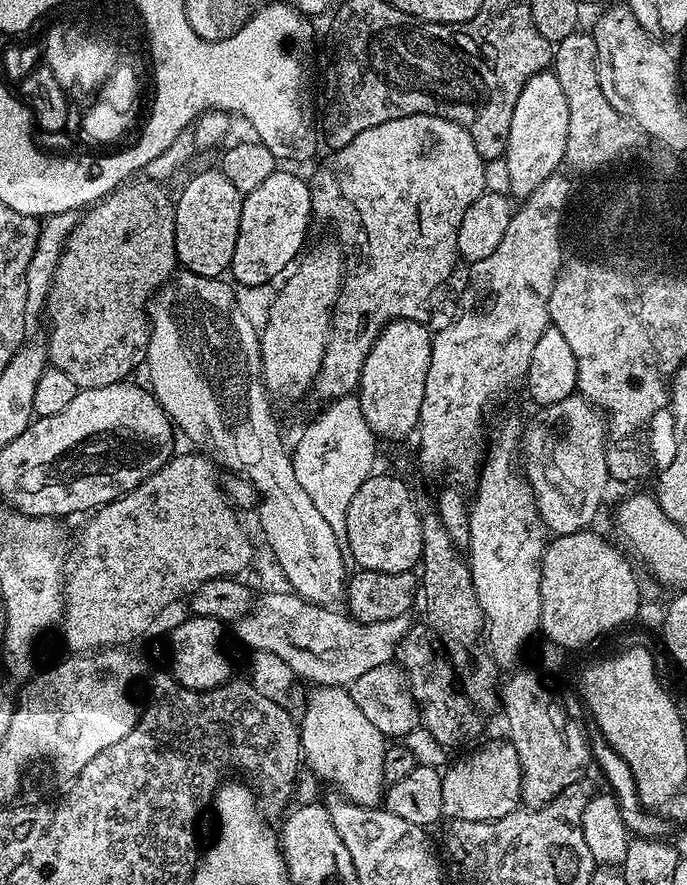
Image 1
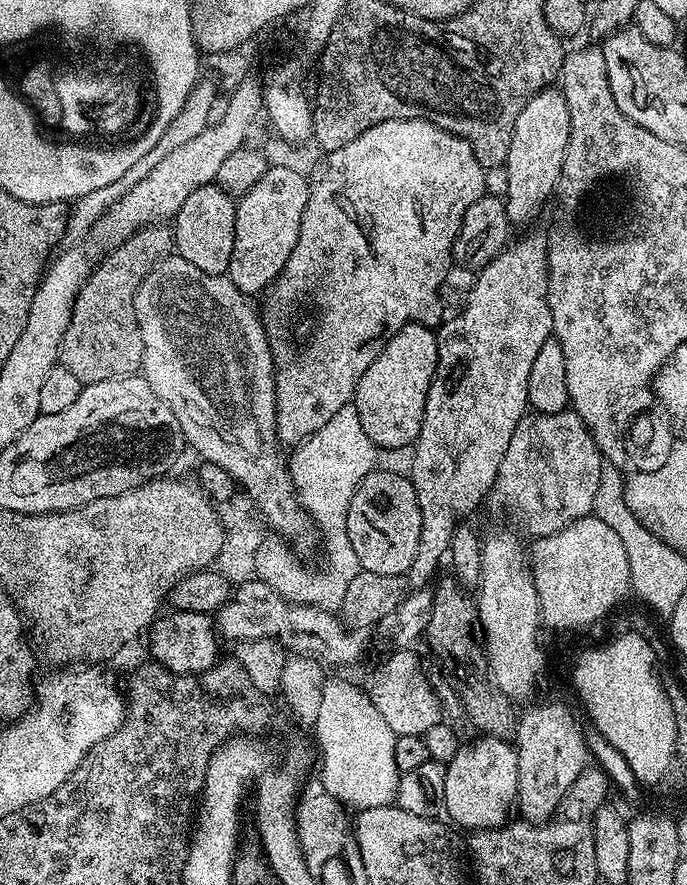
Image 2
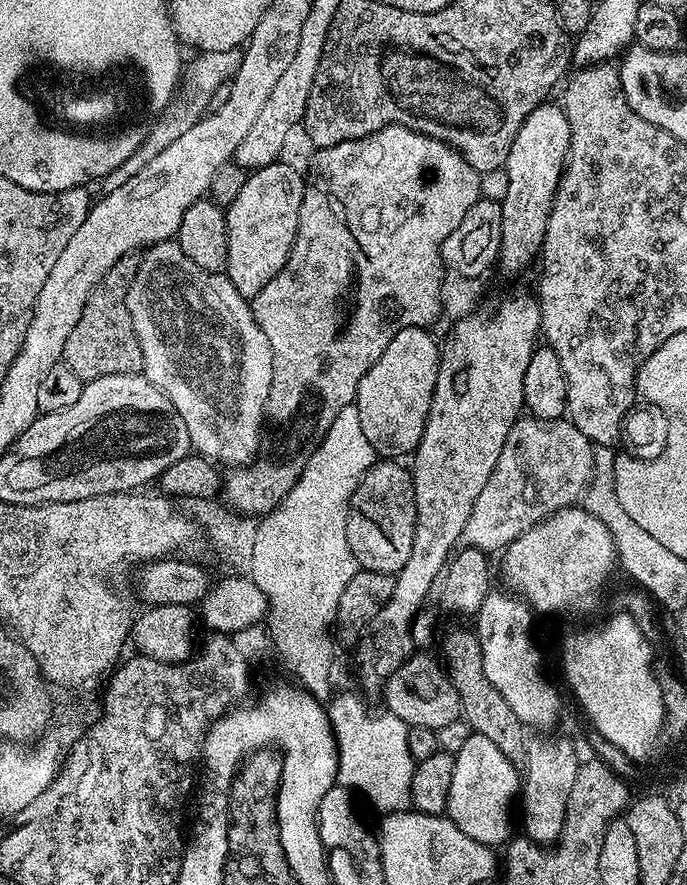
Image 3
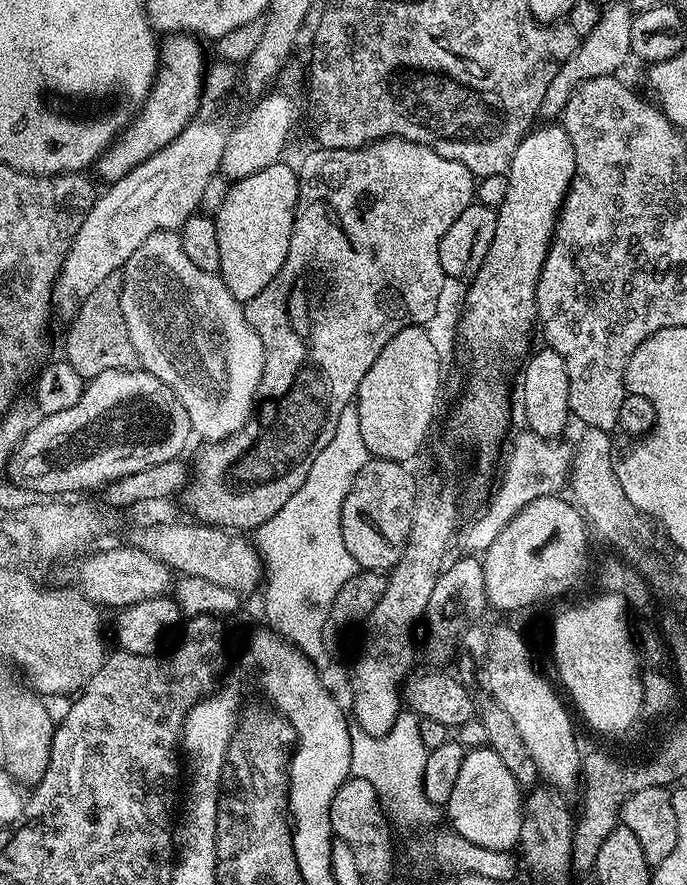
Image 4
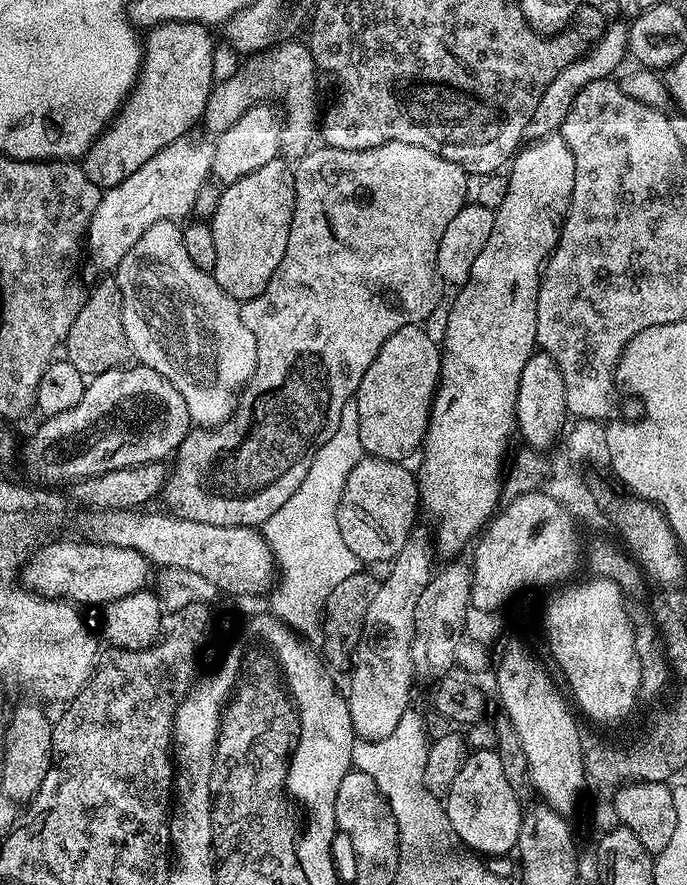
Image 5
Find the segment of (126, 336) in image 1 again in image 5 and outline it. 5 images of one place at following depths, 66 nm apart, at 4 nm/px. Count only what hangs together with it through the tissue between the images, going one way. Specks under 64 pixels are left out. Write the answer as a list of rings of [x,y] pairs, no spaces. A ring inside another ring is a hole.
[[[115,279],[102,281],[93,292],[91,289],[85,295],[82,310],[78,310],[78,318],[74,318],[74,326],[70,326],[70,334],[64,339],[62,348],[68,351],[65,353],[70,366],[86,378],[101,376],[129,363],[130,349],[122,326],[122,294]]]

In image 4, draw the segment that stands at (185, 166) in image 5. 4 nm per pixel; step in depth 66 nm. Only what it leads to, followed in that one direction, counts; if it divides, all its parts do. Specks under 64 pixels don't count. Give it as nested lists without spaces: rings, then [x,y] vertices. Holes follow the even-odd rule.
[[[193,122],[174,138],[162,150],[158,150],[146,162],[142,162],[130,174],[126,174],[121,180],[107,185],[92,203],[92,209],[86,214],[74,242],[64,259],[64,265],[60,271],[60,277],[56,279],[56,290],[54,293],[54,308],[57,313],[63,312],[65,317],[71,317],[76,309],[80,307],[80,301],[94,294],[94,289],[102,278],[110,278],[117,275],[123,269],[124,263],[150,238],[155,232],[170,232],[178,230],[186,222],[186,218],[197,215],[202,198],[202,190],[206,182],[210,182],[212,176],[220,172],[222,150],[226,150],[228,132],[220,129],[216,122]]]

